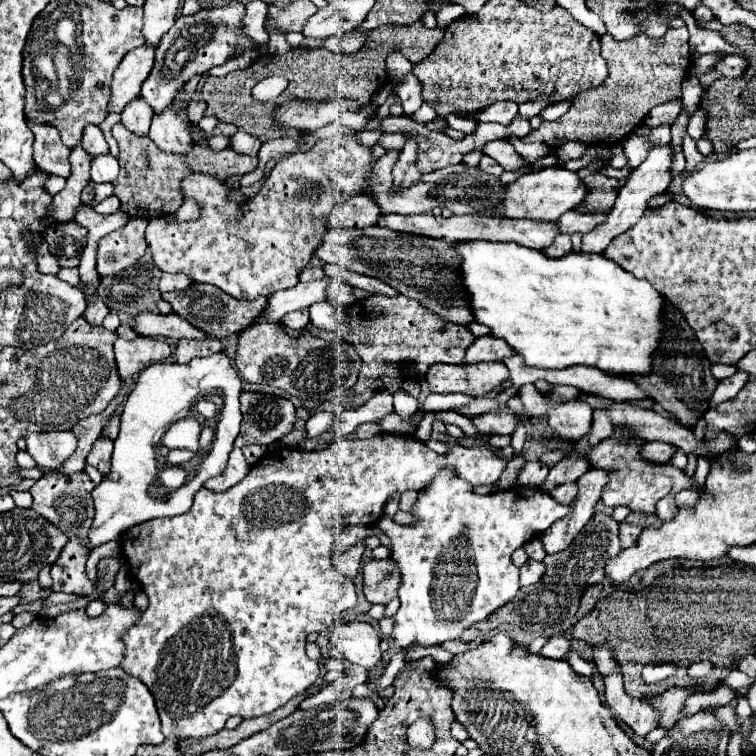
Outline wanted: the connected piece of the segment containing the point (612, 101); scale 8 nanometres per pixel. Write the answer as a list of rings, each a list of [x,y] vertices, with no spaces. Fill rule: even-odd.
[[[687,27],[667,29],[665,37],[653,39],[645,33],[627,41],[615,41],[609,33],[601,37],[601,55],[607,61],[609,75],[605,83],[581,93],[571,109],[557,121],[543,121],[539,129],[525,135],[523,143],[541,141],[549,147],[561,147],[567,141],[619,143],[633,127],[641,125],[647,113],[671,97],[681,95],[681,81],[689,69],[689,31]]]

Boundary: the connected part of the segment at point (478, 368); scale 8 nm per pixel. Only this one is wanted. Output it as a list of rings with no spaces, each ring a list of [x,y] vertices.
[[[499,363],[477,365],[431,365],[425,373],[425,383],[431,393],[465,393],[471,397],[485,397],[509,379],[509,369]]]

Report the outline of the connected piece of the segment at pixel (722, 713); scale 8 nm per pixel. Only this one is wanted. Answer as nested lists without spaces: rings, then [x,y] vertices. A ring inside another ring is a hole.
[[[735,703],[723,705],[723,707],[707,707],[703,711],[713,713],[721,723],[725,723],[729,727],[729,735],[735,735],[737,731],[737,711],[735,711]]]

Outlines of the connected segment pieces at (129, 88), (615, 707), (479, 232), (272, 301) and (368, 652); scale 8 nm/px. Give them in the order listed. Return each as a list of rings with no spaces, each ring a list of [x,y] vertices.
[[[145,43],[123,57],[111,83],[111,111],[121,113],[123,107],[139,95],[143,81],[151,75],[155,65],[155,49],[157,45]]]
[[[615,673],[605,683],[605,701],[615,717],[629,725],[635,735],[645,737],[657,727],[657,715],[651,711],[645,699],[633,699],[623,691],[621,673]]]
[[[421,213],[421,215],[381,215],[377,221],[381,227],[389,227],[393,231],[413,233],[413,235],[425,235],[439,241],[473,241],[473,239],[485,239],[485,241],[515,241],[519,245],[531,247],[531,249],[547,249],[555,235],[559,235],[557,225],[553,221],[533,221],[533,219],[505,219],[505,217],[485,217],[485,215],[451,215],[451,217],[435,217],[433,213]]]
[[[329,277],[323,281],[297,283],[295,287],[273,293],[271,297],[267,297],[267,309],[263,309],[263,313],[259,315],[259,321],[255,321],[253,325],[257,325],[257,323],[279,323],[283,319],[283,315],[287,315],[295,309],[311,307],[317,301],[323,301],[327,285],[329,285]]]
[[[363,621],[343,623],[337,629],[333,629],[331,643],[345,653],[347,661],[361,665],[365,669],[373,669],[375,663],[383,657],[377,627]]]

